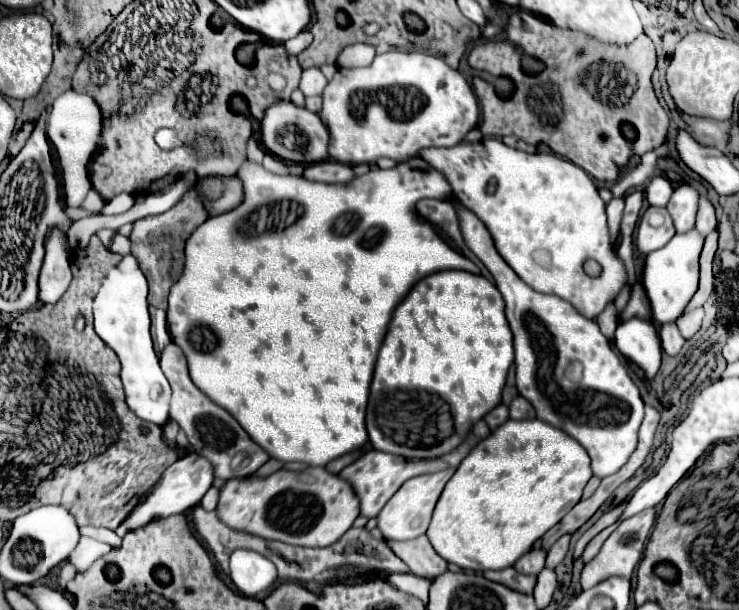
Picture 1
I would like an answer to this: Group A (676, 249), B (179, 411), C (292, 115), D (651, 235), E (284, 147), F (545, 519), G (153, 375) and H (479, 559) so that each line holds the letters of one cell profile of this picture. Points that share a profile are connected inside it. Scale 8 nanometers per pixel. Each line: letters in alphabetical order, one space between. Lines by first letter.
A
B
C E
D
F H
G

